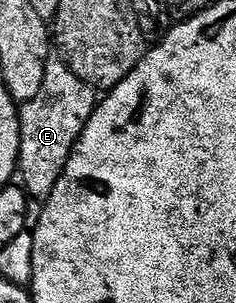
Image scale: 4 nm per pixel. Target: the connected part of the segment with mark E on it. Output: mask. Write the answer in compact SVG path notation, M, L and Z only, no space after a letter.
M53 54L48 58L42 89L34 100L21 105L20 148L18 174L20 184L31 199L43 200L62 176L62 169L73 150L74 144L81 136L90 116L96 109L98 94L95 87L87 85L76 77L73 70L65 64L64 59Z

